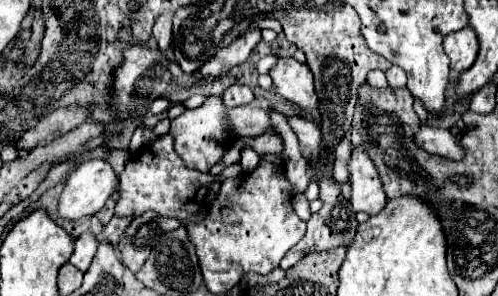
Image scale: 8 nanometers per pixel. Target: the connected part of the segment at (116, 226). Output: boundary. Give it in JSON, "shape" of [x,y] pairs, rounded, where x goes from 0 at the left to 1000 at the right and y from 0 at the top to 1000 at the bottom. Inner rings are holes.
{"shape":[[[227,726],[227,740],[223,740],[223,747],[211,760],[211,774],[207,774],[207,794],[211,794],[211,801],[219,801],[219,814],[235,828],[239,801],[247,794],[247,780],[255,774],[255,760],[259,760],[259,747],[263,747],[263,740],[267,740],[267,726],[255,726],[255,733]]]}

